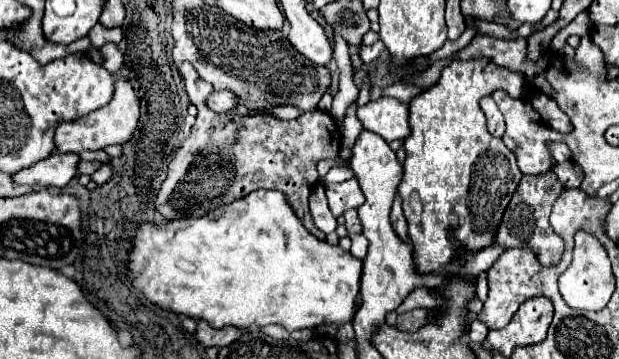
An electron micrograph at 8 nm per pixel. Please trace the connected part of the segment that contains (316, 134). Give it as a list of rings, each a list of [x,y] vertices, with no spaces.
[[[190,62],[176,64],[182,84],[190,102],[198,108],[192,134],[176,150],[168,164],[168,174],[160,186],[154,206],[166,218],[200,218],[208,214],[216,202],[230,204],[258,188],[274,188],[286,194],[288,204],[294,208],[302,224],[316,238],[324,240],[326,234],[314,226],[308,210],[308,196],[318,182],[316,164],[322,158],[336,158],[340,148],[340,130],[334,118],[326,112],[306,112],[294,120],[276,120],[264,116],[240,116],[234,112],[216,114],[208,110],[206,96],[212,86],[204,82]]]

